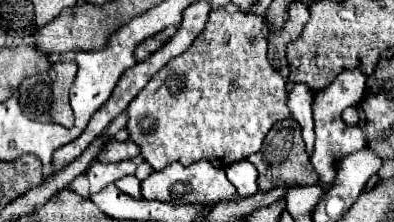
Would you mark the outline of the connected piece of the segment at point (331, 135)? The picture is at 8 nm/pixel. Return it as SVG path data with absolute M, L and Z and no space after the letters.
M345 70L341 72L341 76L337 76L333 80L331 86L327 86L325 90L315 92L313 96L313 120L315 120L315 152L310 157L310 162L315 168L319 176L319 183L327 192L333 184L336 174L335 164L337 159L342 158L345 154L353 154L359 148L363 148L367 144L365 140L365 132L363 128L357 125L347 126L341 118L343 108L347 106L355 106L359 104L363 92L365 92L365 74L357 72L357 70Z

